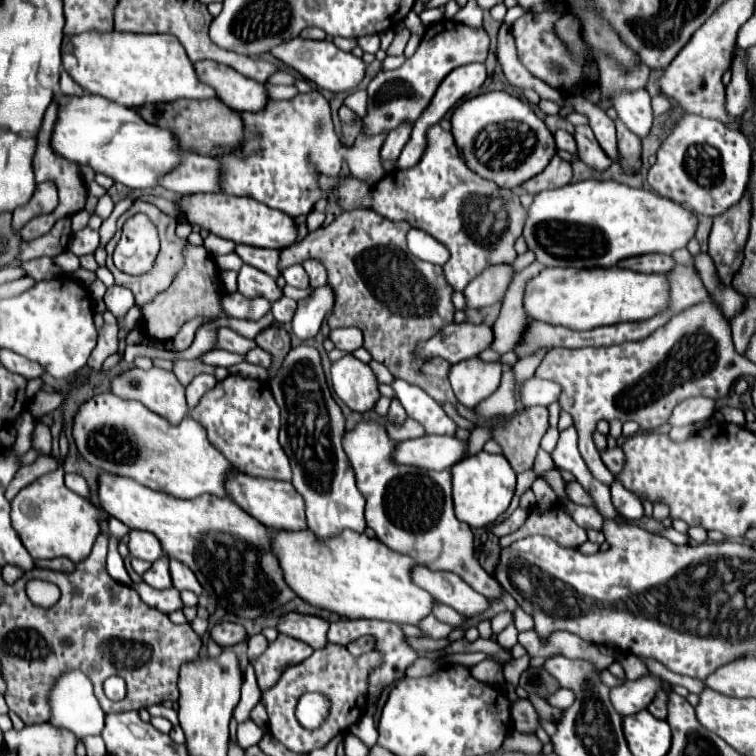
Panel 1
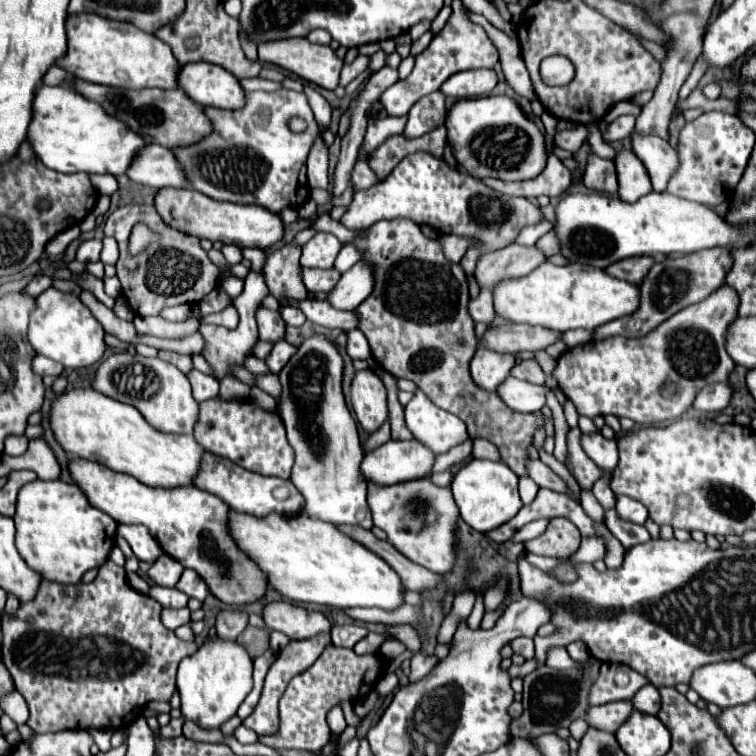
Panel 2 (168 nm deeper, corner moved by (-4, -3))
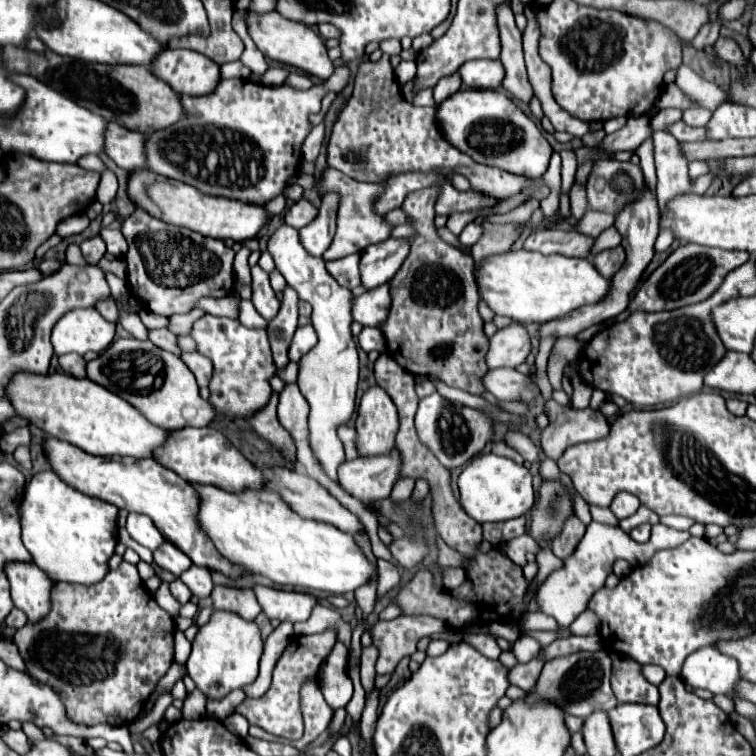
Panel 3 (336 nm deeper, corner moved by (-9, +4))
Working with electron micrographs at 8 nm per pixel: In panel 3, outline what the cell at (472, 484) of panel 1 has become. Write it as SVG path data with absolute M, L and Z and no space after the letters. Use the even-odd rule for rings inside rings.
M480 453L462 469L458 477L458 491L460 491L462 509L478 523L488 523L488 521L496 523L496 521L522 517L530 511L534 503L530 471L524 465L514 463L512 459L494 453Z

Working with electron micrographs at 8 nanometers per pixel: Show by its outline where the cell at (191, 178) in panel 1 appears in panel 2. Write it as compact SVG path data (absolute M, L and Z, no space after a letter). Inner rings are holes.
M147 144L127 176L153 188L189 188L189 176L177 156L159 144Z

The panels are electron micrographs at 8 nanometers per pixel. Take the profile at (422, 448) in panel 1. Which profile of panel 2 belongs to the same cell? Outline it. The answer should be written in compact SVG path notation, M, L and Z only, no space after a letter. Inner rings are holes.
M415 438L413 440L389 440L387 444L375 448L373 452L365 456L363 476L365 480L375 480L375 484L397 484L405 480L415 480L415 478L423 478L431 474L435 458L437 454Z

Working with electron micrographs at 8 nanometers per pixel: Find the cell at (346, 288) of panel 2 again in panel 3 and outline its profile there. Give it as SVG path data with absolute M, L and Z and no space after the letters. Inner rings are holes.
M386 239L384 243L370 245L362 251L362 285L374 289L390 281L396 275L396 269L404 263L410 253L410 245L406 239Z

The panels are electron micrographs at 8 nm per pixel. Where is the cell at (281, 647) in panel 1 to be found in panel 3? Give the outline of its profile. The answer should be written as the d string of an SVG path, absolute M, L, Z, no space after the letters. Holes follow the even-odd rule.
M334 631L318 633L318 635L298 635L292 637L290 645L278 659L274 667L274 677L270 689L260 697L260 699L246 699L242 701L234 713L240 713L242 717L248 719L250 725L258 725L266 729L268 733L274 733L284 739L300 739L304 725L302 725L302 713L300 713L300 689L308 679L314 679L322 667L322 661L330 653L330 649L336 643Z

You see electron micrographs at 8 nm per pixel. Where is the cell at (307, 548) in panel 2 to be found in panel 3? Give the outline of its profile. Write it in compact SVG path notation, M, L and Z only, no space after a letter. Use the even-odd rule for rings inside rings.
M198 483L194 489L200 499L196 523L202 533L222 557L254 575L268 577L278 585L346 595L368 583L376 573L352 535L328 523L300 517L274 491L244 489L240 493L228 493L220 487Z

